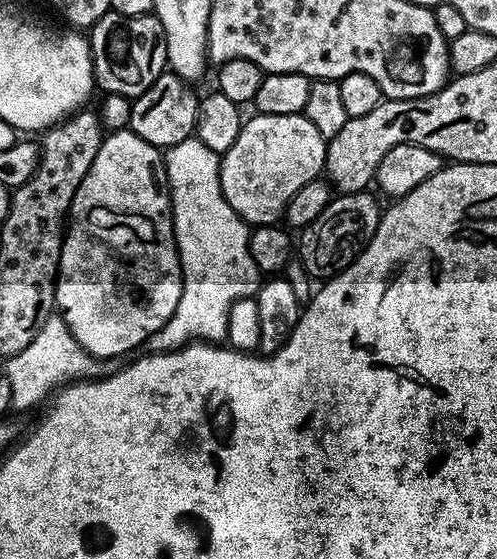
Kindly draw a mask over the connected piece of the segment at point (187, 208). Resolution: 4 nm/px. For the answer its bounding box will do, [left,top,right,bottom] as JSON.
[146,136,261,353]

